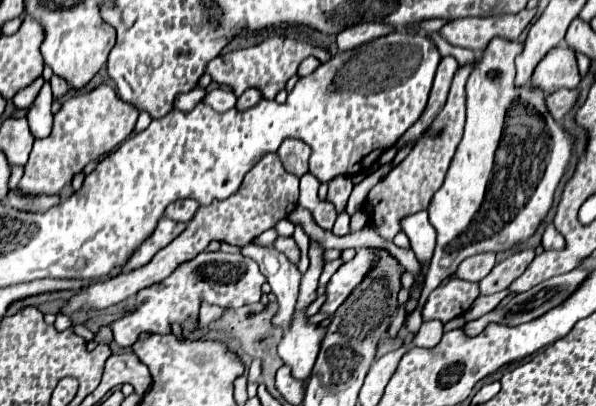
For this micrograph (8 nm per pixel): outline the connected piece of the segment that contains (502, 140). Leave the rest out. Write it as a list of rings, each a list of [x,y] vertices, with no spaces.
[[[494,39],[490,41],[480,63],[468,77],[464,137],[446,173],[446,181],[434,193],[428,207],[430,223],[436,227],[436,233],[438,233],[438,243],[426,271],[426,285],[422,287],[418,309],[414,309],[414,313],[410,313],[410,317],[406,317],[406,323],[404,323],[410,333],[416,333],[422,323],[422,305],[426,303],[426,297],[444,279],[448,279],[466,257],[486,253],[486,251],[492,251],[492,253],[508,251],[528,241],[536,233],[538,225],[548,215],[554,203],[554,191],[558,189],[570,165],[576,139],[554,117],[550,117],[550,111],[546,109],[546,95],[542,95],[542,89],[536,89],[530,85],[524,85],[524,87],[514,85],[514,57],[518,53],[522,53],[520,43]]]

